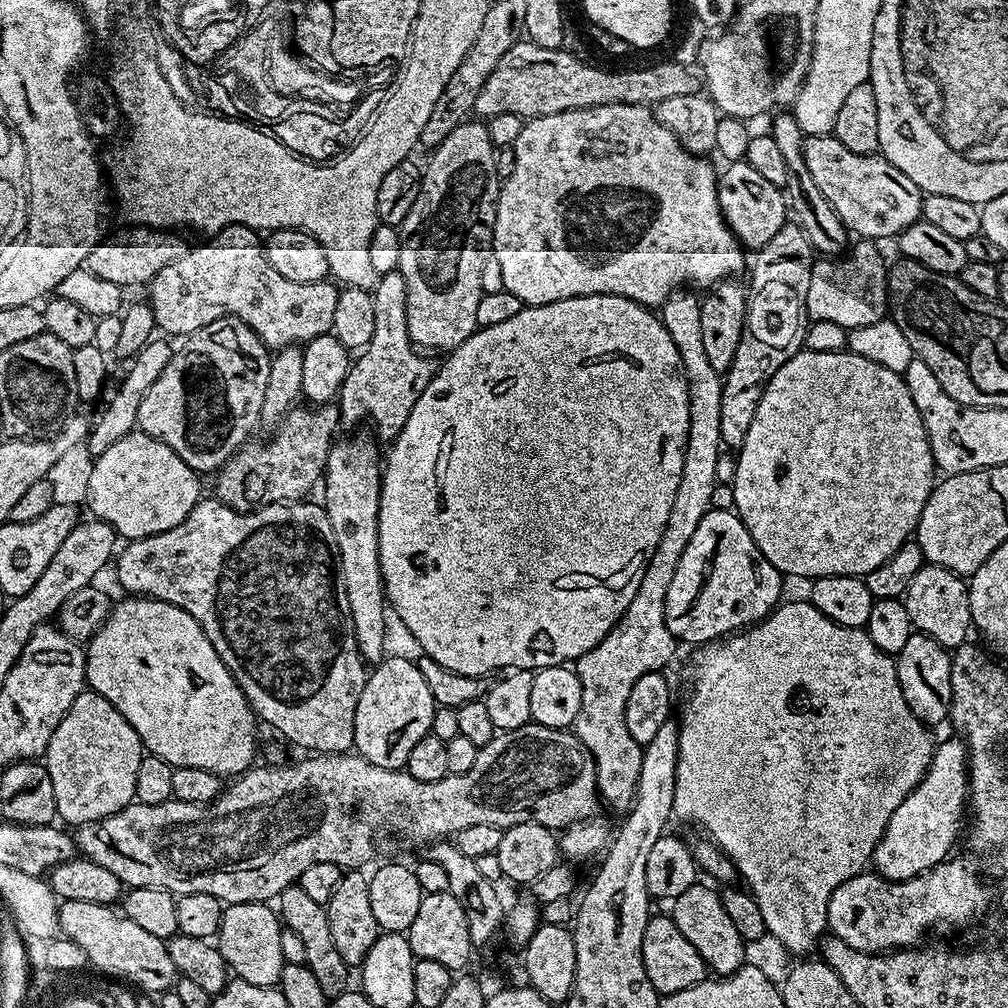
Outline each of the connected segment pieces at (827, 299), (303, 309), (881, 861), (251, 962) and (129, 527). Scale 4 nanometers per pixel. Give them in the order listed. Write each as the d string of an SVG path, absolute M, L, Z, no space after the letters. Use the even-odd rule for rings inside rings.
M856 243L835 258L820 258L813 263L804 302L804 310L809 321L834 322L844 329L849 329L870 326L885 319L889 311L889 265L884 264L884 256L876 249L879 247L875 243Z
M227 224L226 227L221 228L219 232L215 233L205 244L200 244L189 247L186 254L182 254L182 258L178 258L174 262L170 262L170 266L162 266L162 270L158 270L158 274L154 274L152 281L146 285L146 302L152 307L152 314L154 316L154 322L156 323L157 329L165 337L171 338L170 336L176 336L175 338L183 338L188 333L198 330L202 326L206 326L210 322L214 322L218 318L223 316L233 316L238 318L242 322L246 322L246 326L250 326L250 330L254 330L254 334L258 334L258 338L261 340L266 347L270 350L277 348L290 348L293 346L303 346L308 341L318 338L319 336L325 335L331 329L332 323L334 322L334 305L338 302L338 288L335 283L332 282L321 282L318 284L303 284L302 282L289 282L288 279L282 278L282 274L278 274L270 262L266 262L266 256L264 254L264 247L262 245L261 237L259 236L257 229L247 228L241 224Z
M944 740L935 745L926 774L905 798L902 806L890 814L890 822L876 843L871 863L879 876L887 880L909 880L930 871L949 859L952 847L960 836L960 827L966 824L968 790L968 749L964 741Z
M267 903L230 904L220 919L218 947L229 969L239 979L254 982L254 986L277 987L285 966L281 947L282 921Z
M133 430L118 440L102 455L95 457L93 473L90 474L87 507L92 507L91 515L97 520L106 520L120 538L153 536L165 528L178 526L182 518L196 505L197 473L180 463L177 456L164 447L161 440L149 440L145 432Z

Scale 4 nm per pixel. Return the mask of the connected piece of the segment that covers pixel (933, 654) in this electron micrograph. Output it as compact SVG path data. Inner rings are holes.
M913 631L912 637L902 646L900 653L894 657L896 673L898 674L898 686L902 686L902 698L906 698L906 706L924 724L935 726L949 719L952 715L952 691L950 690L950 666L952 665L952 652L943 648L934 638L926 634Z

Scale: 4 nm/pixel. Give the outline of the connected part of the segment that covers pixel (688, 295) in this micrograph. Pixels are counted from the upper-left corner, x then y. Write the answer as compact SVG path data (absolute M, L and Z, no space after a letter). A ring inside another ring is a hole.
M674 290L658 308L660 321L670 334L670 342L678 348L690 398L690 430L682 458L682 478L678 478L678 491L674 494L674 506L670 506L666 530L662 530L658 546L654 546L654 554L650 554L642 582L638 582L634 602L630 602L626 614L622 614L610 634L606 634L594 650L574 661L574 671L582 686L582 710L578 710L574 734L584 743L588 755L594 758L596 789L600 791L601 801L619 814L627 813L636 798L644 753L642 745L634 742L634 738L630 738L630 730L626 730L626 702L630 698L630 690L634 690L634 682L638 682L642 674L667 669L676 652L678 641L666 626L666 590L670 590L674 570L678 570L678 561L686 551L698 522L702 522L704 515L713 509L711 498L721 479L722 429L719 423L724 381L721 373L710 366L702 343L701 297L695 291L688 291L692 290Z

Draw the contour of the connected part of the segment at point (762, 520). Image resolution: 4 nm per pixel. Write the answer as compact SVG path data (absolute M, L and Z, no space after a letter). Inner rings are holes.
M801 350L794 354L770 378L766 390L762 394L762 402L758 402L758 411L754 414L754 423L746 434L746 442L738 449L736 460L736 477L730 480L734 492L734 511L750 530L750 538L762 550L765 558L785 577L808 576L859 576L870 574L870 570L882 566L898 546L902 546L915 533L918 518L922 518L922 506L926 506L926 498L930 498L934 487L932 472L932 451L926 438L926 430L922 426L922 418L918 414L918 406L914 406L914 398L910 398L910 390L906 390L903 375L894 370L886 370L886 366L878 366L878 362L870 362L870 358L862 358L847 350L838 352L812 352Z

